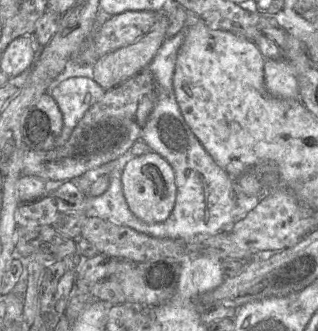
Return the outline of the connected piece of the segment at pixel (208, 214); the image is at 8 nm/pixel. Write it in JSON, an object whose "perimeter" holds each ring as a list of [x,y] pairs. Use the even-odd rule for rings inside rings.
{"perimeter":[[[185,31],[166,38],[147,67],[155,79],[156,101],[141,134],[141,139],[148,144],[150,149],[163,156],[174,170],[177,195],[170,216],[164,222],[147,224],[131,212],[124,197],[121,182],[125,158],[108,162],[71,181],[74,181],[78,188],[86,194],[85,213],[89,215],[95,215],[156,238],[201,241],[218,232],[229,232],[231,227],[238,222],[239,206],[236,204],[234,179],[216,163],[192,132],[175,97],[173,77],[178,51],[184,38]],[[101,175],[109,176],[109,187],[100,196],[89,196],[88,189],[91,183]]]}

